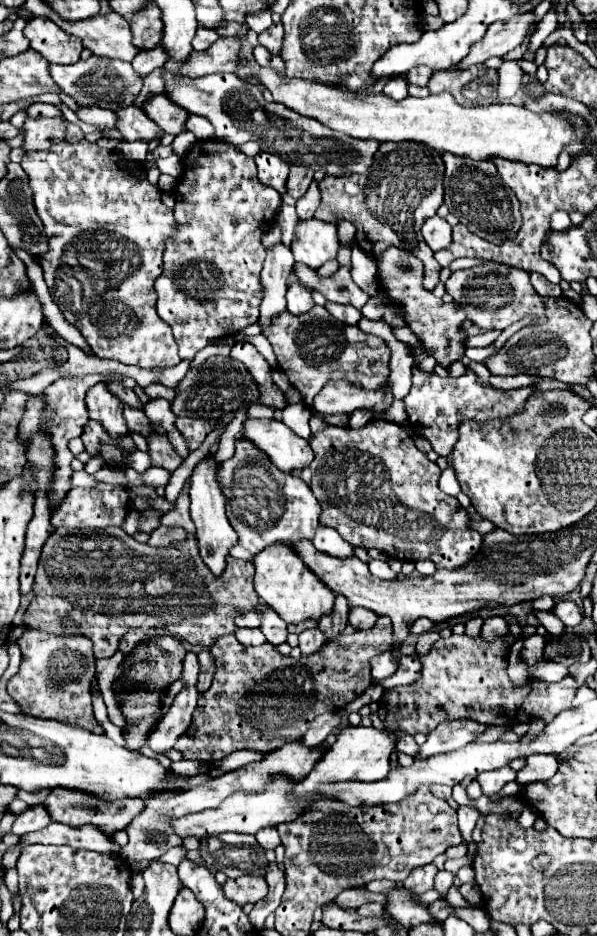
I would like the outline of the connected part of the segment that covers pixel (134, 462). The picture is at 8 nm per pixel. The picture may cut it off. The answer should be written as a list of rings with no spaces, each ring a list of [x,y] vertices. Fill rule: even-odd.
[[[136,449],[133,453],[128,454],[125,462],[127,466],[130,465],[130,467],[139,473],[144,473],[144,471],[147,471],[151,467],[149,454],[138,449]]]

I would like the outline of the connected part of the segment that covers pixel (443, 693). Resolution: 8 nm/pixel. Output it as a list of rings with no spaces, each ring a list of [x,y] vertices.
[[[450,635],[448,639],[438,639],[430,653],[420,657],[422,677],[406,687],[386,689],[382,699],[388,705],[388,715],[384,721],[386,729],[404,729],[406,733],[430,733],[438,723],[448,719],[474,719],[484,725],[506,725],[506,715],[494,715],[492,709],[484,709],[484,699],[492,689],[518,691],[508,681],[508,645],[498,641],[484,641],[482,637]]]

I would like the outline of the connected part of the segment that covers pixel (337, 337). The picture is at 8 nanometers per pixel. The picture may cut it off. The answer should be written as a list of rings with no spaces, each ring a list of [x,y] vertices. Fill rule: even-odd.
[[[324,307],[310,309],[310,325],[304,317],[296,317],[288,311],[272,317],[272,325],[264,329],[266,339],[270,341],[278,367],[286,373],[290,383],[300,391],[302,401],[312,409],[316,393],[330,379],[348,379],[362,385],[364,389],[380,389],[390,375],[390,349],[376,337],[364,333],[360,327],[350,327],[336,321]],[[310,327],[310,329],[308,329]],[[310,331],[310,341],[308,341]]]

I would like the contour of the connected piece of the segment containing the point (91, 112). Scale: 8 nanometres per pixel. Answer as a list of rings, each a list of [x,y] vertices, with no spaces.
[[[78,105],[76,115],[80,121],[84,123],[92,123],[92,125],[100,125],[100,127],[116,127],[118,117],[116,113],[108,111],[108,109],[100,109],[100,107],[86,107],[86,105]]]

